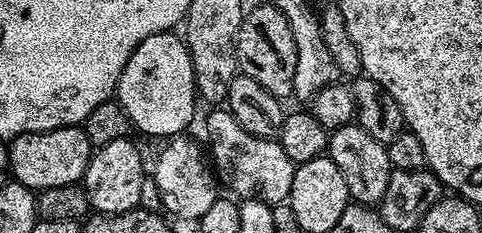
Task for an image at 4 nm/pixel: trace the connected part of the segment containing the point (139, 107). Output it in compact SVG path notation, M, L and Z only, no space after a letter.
M161 31L140 41L120 73L116 101L124 109L135 132L165 137L181 136L194 119L196 104L194 66L183 36Z

